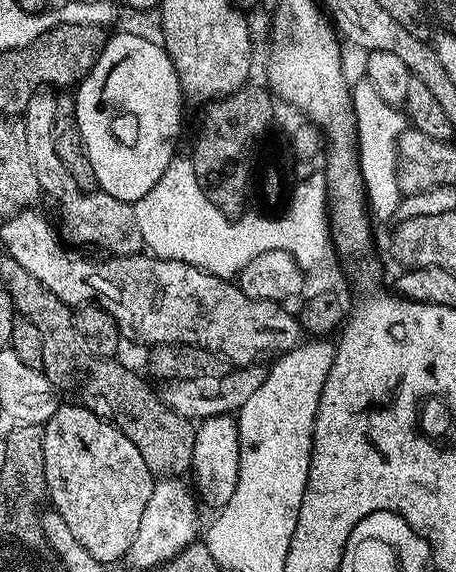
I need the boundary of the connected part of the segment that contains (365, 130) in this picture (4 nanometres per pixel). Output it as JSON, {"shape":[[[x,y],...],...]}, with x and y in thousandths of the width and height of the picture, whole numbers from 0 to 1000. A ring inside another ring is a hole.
{"shape":[[[800,136],[787,140],[787,147],[779,145],[772,154],[772,180],[776,203],[785,208],[785,285],[794,292],[807,357],[822,379],[825,376],[862,379],[873,369],[877,348],[873,248],[895,224],[895,210],[866,184],[833,168],[811,149],[809,140]]]}

